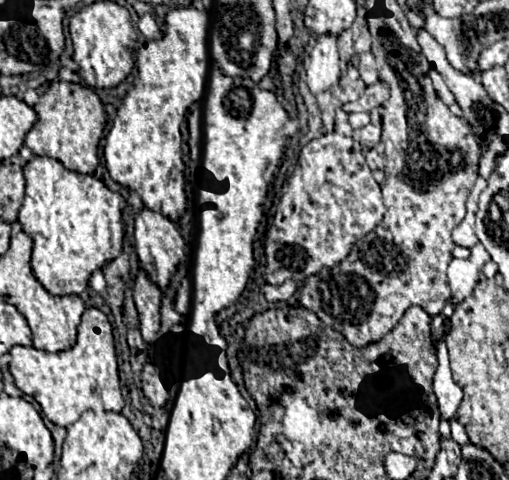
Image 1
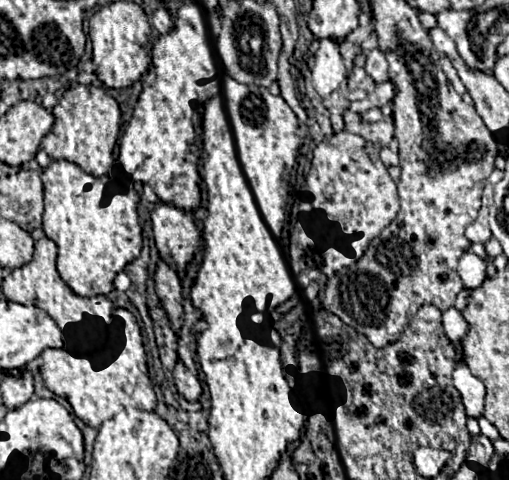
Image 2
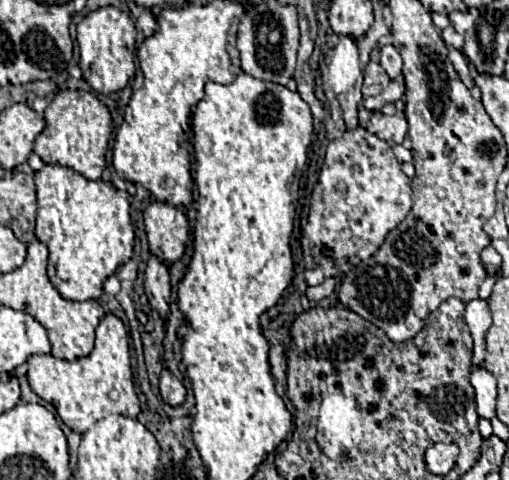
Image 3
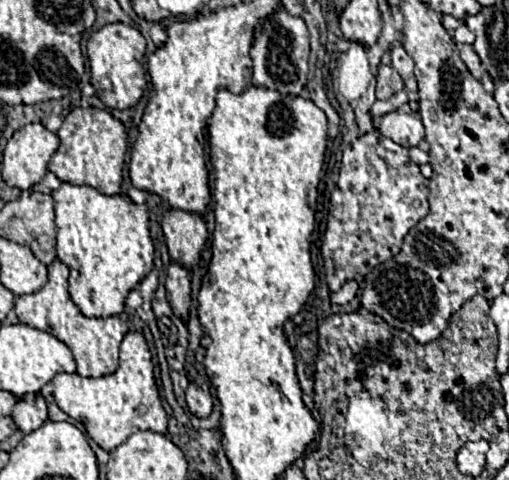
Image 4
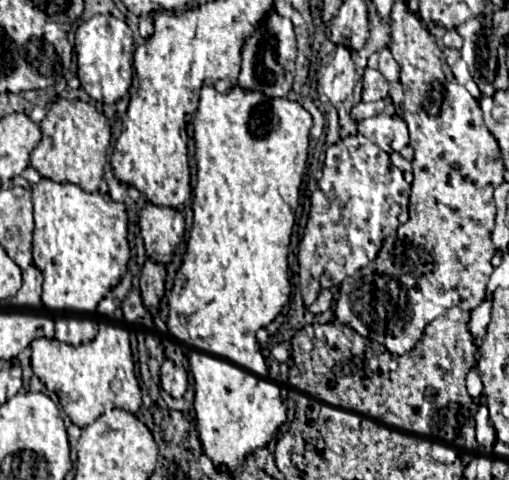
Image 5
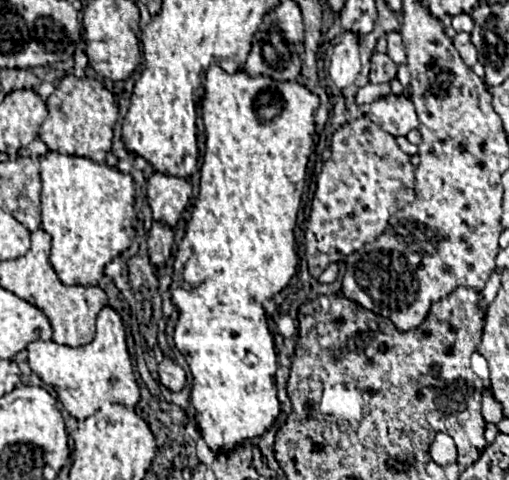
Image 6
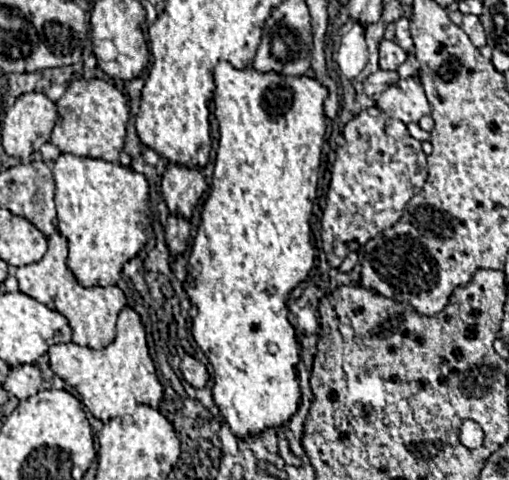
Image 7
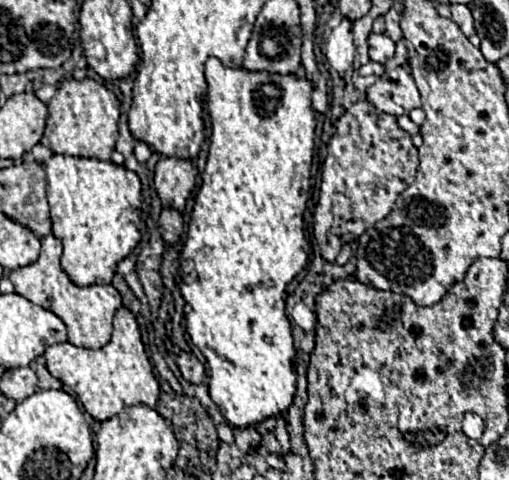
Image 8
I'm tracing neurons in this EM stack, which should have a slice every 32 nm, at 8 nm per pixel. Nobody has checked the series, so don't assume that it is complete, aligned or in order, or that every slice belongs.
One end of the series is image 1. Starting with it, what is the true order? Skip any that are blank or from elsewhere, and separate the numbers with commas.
1, 2, 3, 4, 5, 6, 7, 8

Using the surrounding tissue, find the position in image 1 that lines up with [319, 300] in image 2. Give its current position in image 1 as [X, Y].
[295, 298]

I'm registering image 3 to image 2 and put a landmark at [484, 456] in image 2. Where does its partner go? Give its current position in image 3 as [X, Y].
[494, 453]

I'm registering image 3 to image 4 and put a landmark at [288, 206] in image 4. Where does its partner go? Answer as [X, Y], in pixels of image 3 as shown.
[270, 199]

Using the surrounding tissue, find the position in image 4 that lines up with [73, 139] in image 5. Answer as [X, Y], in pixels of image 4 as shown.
[90, 147]

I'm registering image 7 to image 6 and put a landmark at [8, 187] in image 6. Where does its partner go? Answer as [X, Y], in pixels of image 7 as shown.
[22, 190]

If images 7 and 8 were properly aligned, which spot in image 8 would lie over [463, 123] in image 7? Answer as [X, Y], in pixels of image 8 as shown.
[454, 113]

